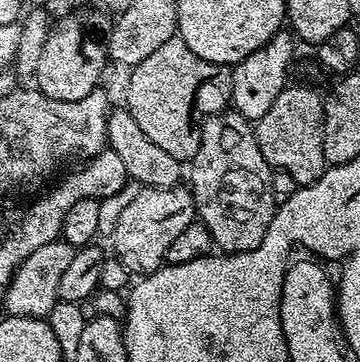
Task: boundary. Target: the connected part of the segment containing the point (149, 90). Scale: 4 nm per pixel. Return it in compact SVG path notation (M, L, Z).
M180 35L167 39L147 59L128 70L129 86L125 89L127 110L139 123L141 131L155 143L156 147L173 155L180 163L192 162L195 151L199 151L201 130L193 122L193 108L197 101L201 105L217 105L221 96L232 94L233 75L230 66L216 65L207 59L199 59L195 51L183 43Z

